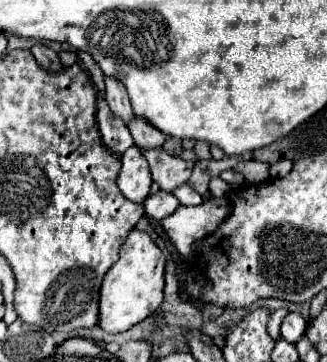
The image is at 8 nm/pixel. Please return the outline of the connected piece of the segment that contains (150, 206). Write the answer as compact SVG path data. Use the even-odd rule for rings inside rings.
M152 193L146 197L146 201L142 203L144 205L144 211L146 211L146 217L148 219L154 219L154 221L162 221L164 217L172 215L176 209L178 209L178 199L172 195L172 193Z

